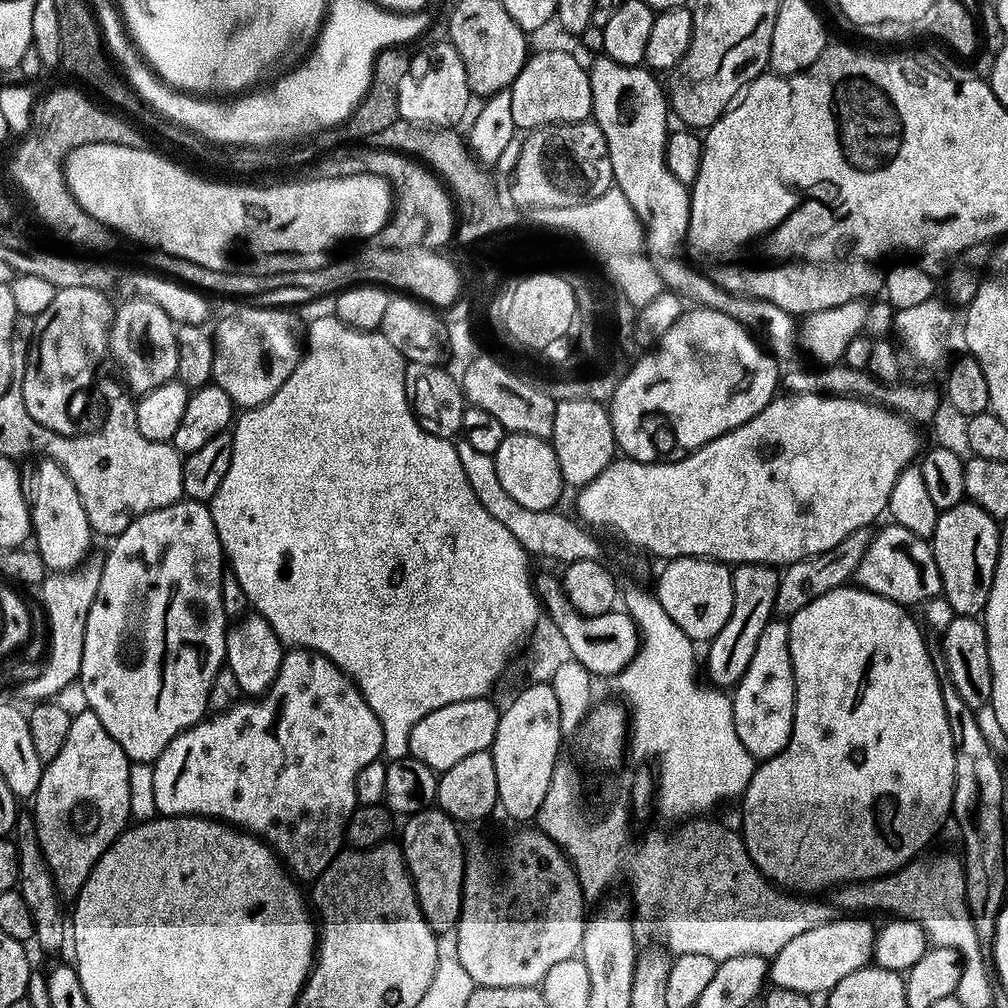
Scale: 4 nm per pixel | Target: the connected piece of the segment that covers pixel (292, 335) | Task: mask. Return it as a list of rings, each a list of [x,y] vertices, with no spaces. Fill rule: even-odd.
[[[240,308],[237,312],[232,312],[217,328],[214,328],[214,370],[212,371],[211,383],[217,384],[222,390],[226,390],[226,394],[231,398],[233,405],[237,409],[257,408],[262,402],[266,402],[278,390],[278,386],[282,386],[282,382],[286,382],[286,378],[290,378],[290,374],[294,374],[294,366],[298,366],[302,355],[302,341],[305,339],[306,332],[302,327],[302,321],[295,311],[287,312],[284,308]]]

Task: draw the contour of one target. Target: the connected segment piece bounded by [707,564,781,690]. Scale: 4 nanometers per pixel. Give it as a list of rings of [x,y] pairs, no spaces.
[[[737,564],[732,568],[734,610],[730,610],[726,626],[722,626],[707,645],[708,676],[713,680],[709,681],[717,689],[731,689],[742,674],[746,674],[746,666],[750,666],[750,658],[754,658],[754,646],[758,646],[758,634],[762,634],[762,626],[773,619],[780,578],[781,573],[767,564]]]

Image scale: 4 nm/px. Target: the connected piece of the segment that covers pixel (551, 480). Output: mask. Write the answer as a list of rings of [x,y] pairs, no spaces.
[[[521,432],[505,435],[502,446],[498,446],[495,459],[498,480],[506,493],[514,498],[514,502],[532,511],[546,511],[557,507],[560,491],[565,491],[566,485],[560,476],[558,458],[548,440]]]

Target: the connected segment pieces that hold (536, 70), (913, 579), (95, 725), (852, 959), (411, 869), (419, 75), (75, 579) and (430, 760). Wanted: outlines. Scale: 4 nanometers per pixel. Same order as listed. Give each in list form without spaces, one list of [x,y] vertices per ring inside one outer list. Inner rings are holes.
[[[548,48],[545,52],[533,51],[522,66],[518,78],[514,78],[510,99],[517,129],[535,130],[547,124],[577,124],[592,115],[588,68],[560,48]]]
[[[885,524],[881,532],[871,533],[862,562],[856,567],[855,583],[868,592],[905,606],[920,606],[925,600],[939,597],[942,578],[938,574],[938,562],[934,562],[931,543],[918,534],[910,534],[906,526]]]
[[[91,710],[76,712],[66,742],[49,764],[34,797],[36,833],[61,897],[75,901],[90,870],[130,824],[130,761]]]
[[[834,918],[814,930],[806,930],[806,934],[798,934],[798,938],[782,946],[782,950],[778,950],[778,954],[771,957],[768,965],[771,987],[798,990],[815,997],[816,992],[831,992],[834,986],[838,986],[838,982],[842,982],[842,978],[846,978],[846,974],[854,974],[854,970],[869,967],[877,929],[872,928],[868,920],[870,919]]]
[[[433,806],[403,821],[404,861],[408,873],[412,876],[412,885],[416,891],[416,901],[421,907],[426,922],[437,934],[455,929],[460,918],[460,907],[464,897],[464,865],[466,847],[460,841],[457,821]]]
[[[451,42],[436,44],[433,48],[424,48],[413,55],[410,70],[406,70],[402,78],[402,86],[398,88],[398,110],[400,119],[413,120],[416,124],[427,124],[437,128],[451,128],[459,125],[459,120],[468,112],[468,100],[473,99],[472,91],[468,88],[466,66]]]
[[[89,554],[84,563],[70,572],[49,571],[38,586],[42,611],[48,617],[48,651],[38,675],[32,680],[19,685],[18,692],[28,702],[48,702],[59,694],[63,688],[77,683],[82,666],[82,646],[86,638],[86,618],[90,614],[90,606],[98,594],[98,582],[102,582],[104,556]]]
[[[479,696],[473,700],[450,702],[450,706],[442,706],[442,710],[434,710],[434,714],[426,714],[418,726],[410,730],[408,755],[416,760],[426,762],[430,770],[442,773],[450,770],[467,758],[470,754],[487,752],[494,742],[494,734],[498,734],[498,722],[501,709],[491,704],[491,699]]]

